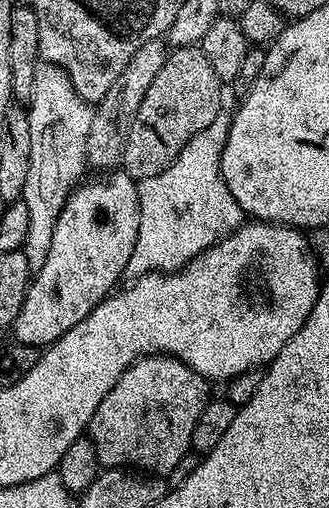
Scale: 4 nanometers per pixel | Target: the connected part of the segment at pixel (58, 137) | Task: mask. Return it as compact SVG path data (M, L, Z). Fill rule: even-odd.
M42 61L36 69L36 89L28 101L28 110L32 125L32 165L28 165L28 181L21 199L28 205L30 226L24 250L31 272L36 272L44 265L44 257L48 257L52 229L56 229L56 221L66 199L83 178L86 135L92 123L94 107L75 93L72 81L62 67Z

